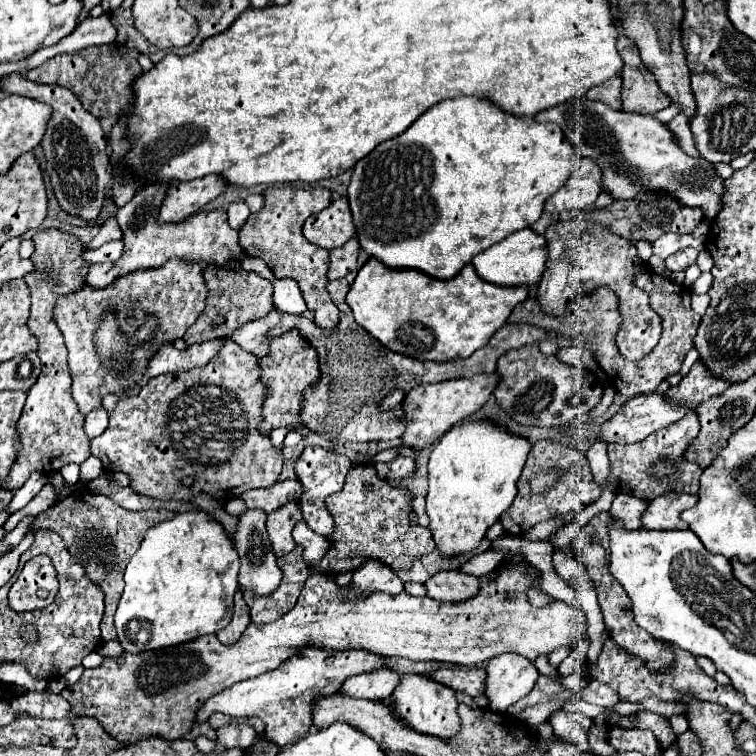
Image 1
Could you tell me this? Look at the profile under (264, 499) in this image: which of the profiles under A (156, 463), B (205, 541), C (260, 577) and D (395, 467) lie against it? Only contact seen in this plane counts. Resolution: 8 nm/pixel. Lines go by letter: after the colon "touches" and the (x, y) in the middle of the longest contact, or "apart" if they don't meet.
A: touches (258, 488)
B: apart
C: touches (258, 508)
D: apart

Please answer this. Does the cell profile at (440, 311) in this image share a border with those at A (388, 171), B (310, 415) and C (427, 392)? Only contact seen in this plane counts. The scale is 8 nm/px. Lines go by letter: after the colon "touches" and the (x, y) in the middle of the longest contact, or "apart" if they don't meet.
A: touches (418, 270)
B: touches (405, 354)
C: apart

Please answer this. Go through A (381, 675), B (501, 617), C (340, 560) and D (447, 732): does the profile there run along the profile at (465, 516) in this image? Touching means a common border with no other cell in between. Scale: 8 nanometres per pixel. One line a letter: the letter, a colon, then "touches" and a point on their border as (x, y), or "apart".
A: apart
B: apart
C: touches (432, 538)
D: apart

